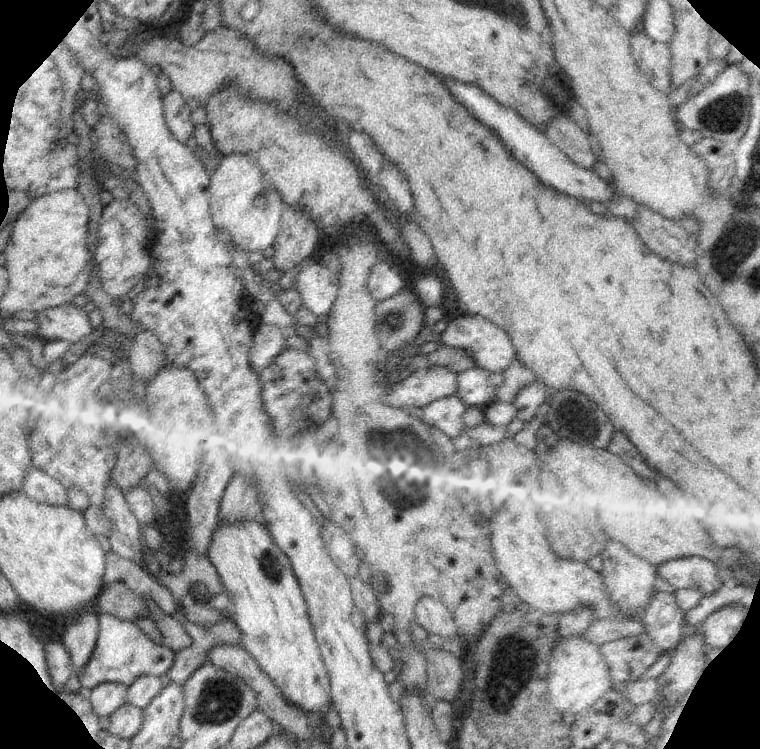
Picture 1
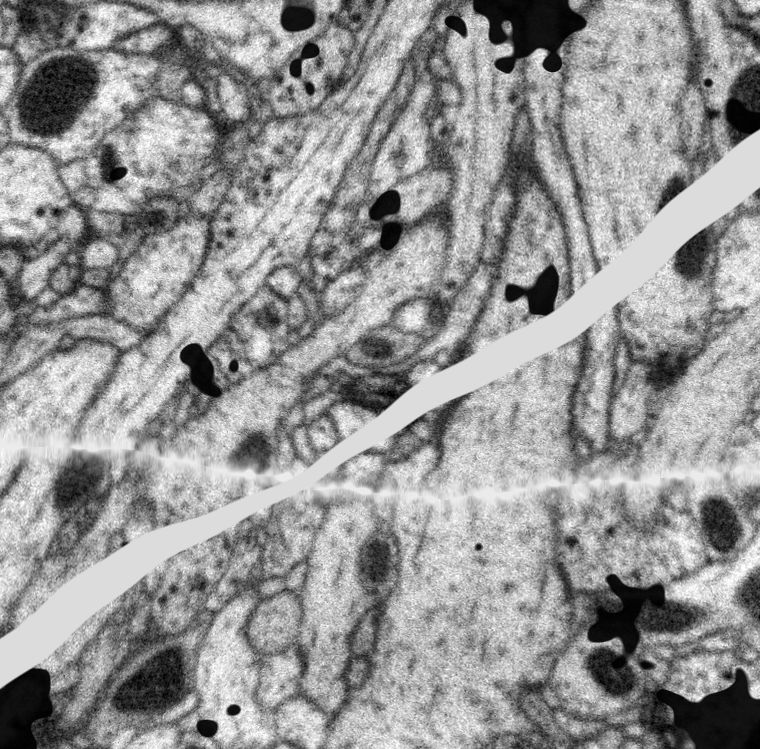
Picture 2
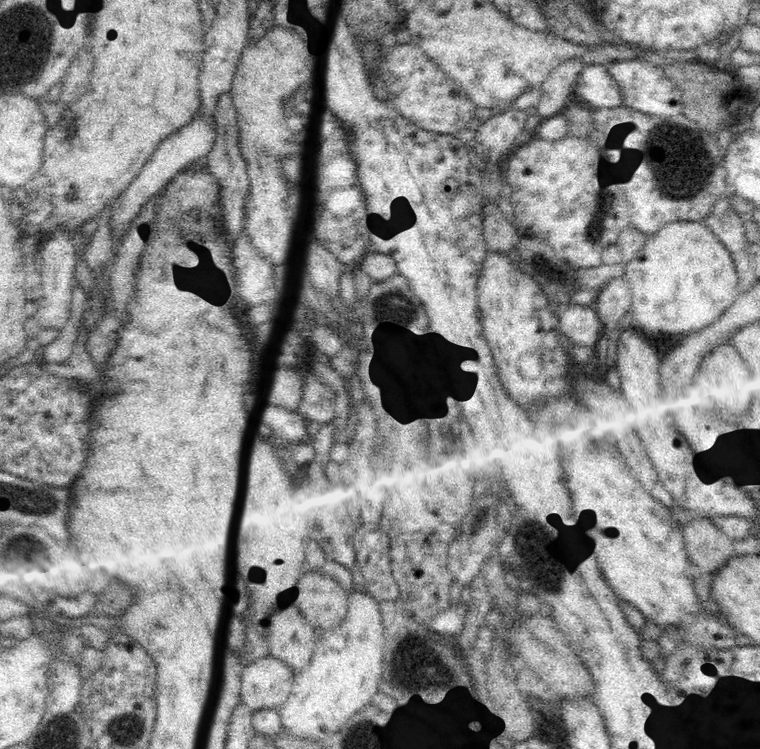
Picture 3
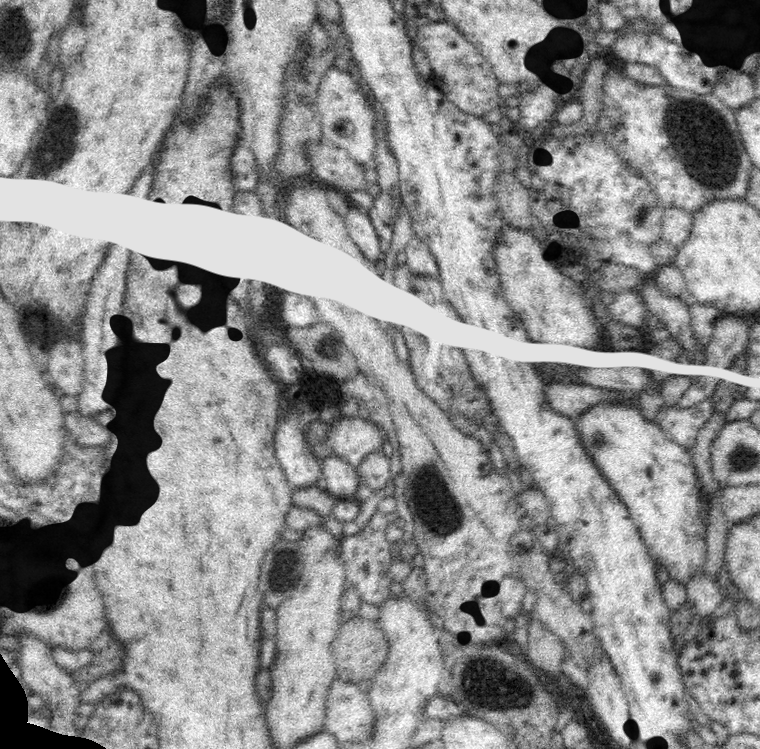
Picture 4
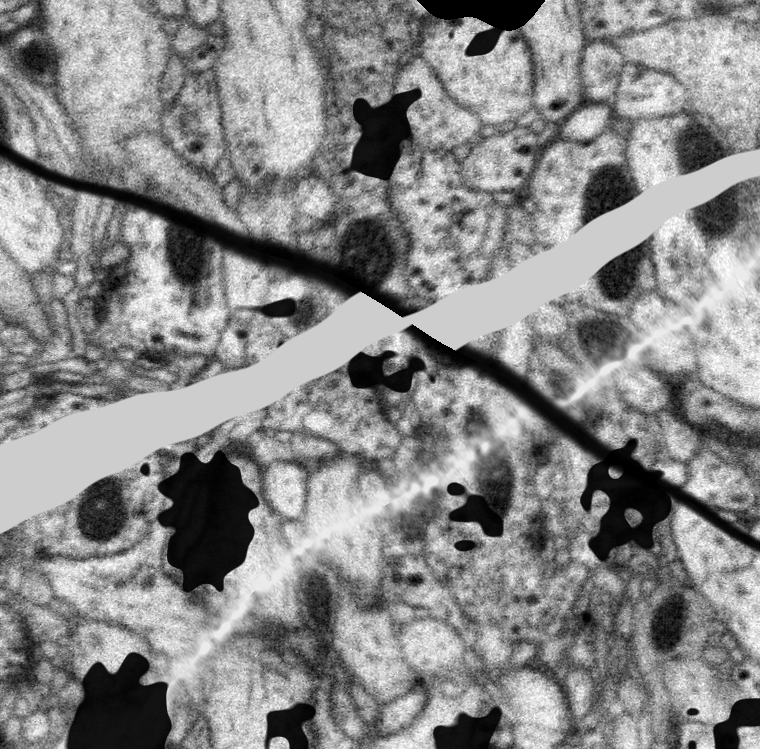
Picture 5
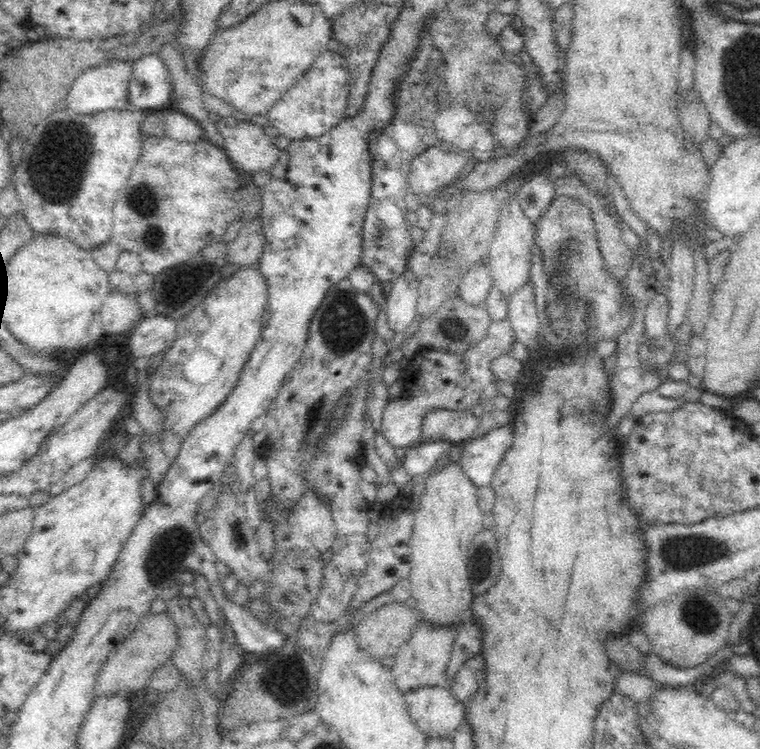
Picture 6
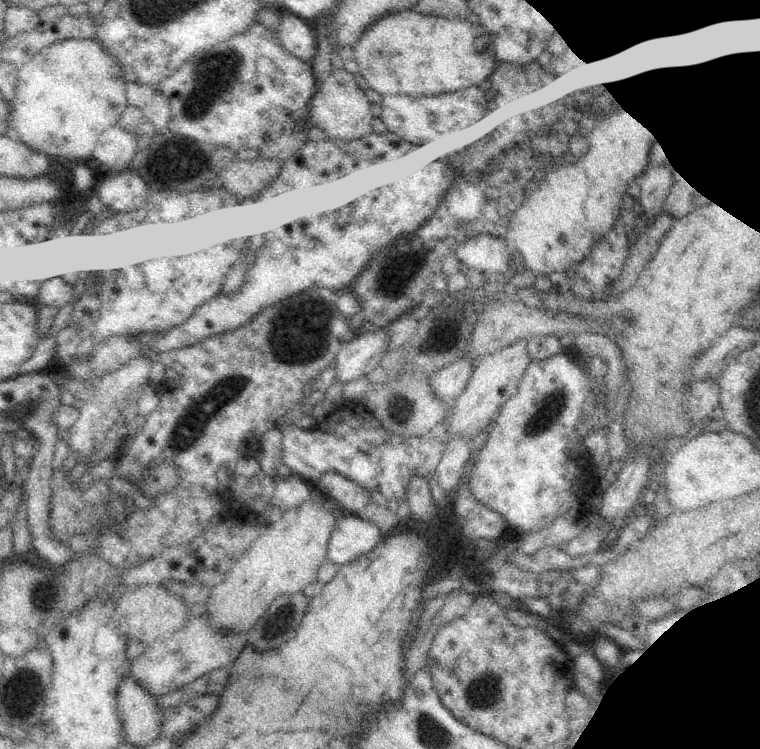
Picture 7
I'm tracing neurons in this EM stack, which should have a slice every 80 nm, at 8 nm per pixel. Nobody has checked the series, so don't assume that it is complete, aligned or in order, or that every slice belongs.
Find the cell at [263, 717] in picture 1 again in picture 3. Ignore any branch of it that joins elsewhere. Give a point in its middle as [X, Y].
[708, 548]

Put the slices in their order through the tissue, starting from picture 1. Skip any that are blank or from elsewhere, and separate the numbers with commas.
1, 4, 2, 3, 6, 7, 5

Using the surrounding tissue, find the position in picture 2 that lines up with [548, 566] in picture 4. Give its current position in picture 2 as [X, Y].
[106, 501]

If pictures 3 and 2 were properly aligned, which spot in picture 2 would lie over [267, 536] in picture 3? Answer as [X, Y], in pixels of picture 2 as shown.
[341, 580]

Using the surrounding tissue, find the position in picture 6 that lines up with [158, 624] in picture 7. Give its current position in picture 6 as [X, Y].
[391, 635]

